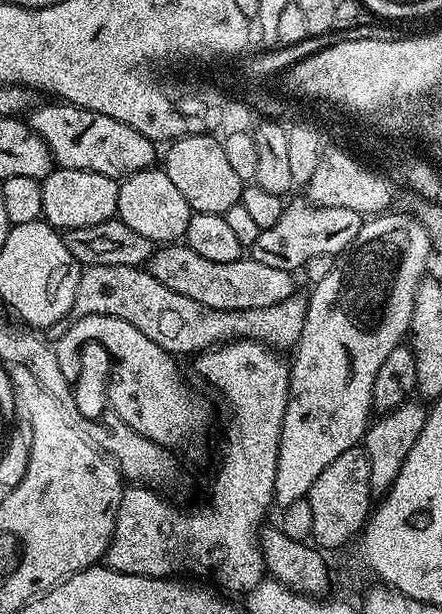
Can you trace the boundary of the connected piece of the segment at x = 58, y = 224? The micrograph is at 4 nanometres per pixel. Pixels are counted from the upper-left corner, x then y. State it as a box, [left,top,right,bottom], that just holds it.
[42,169,118,232]

